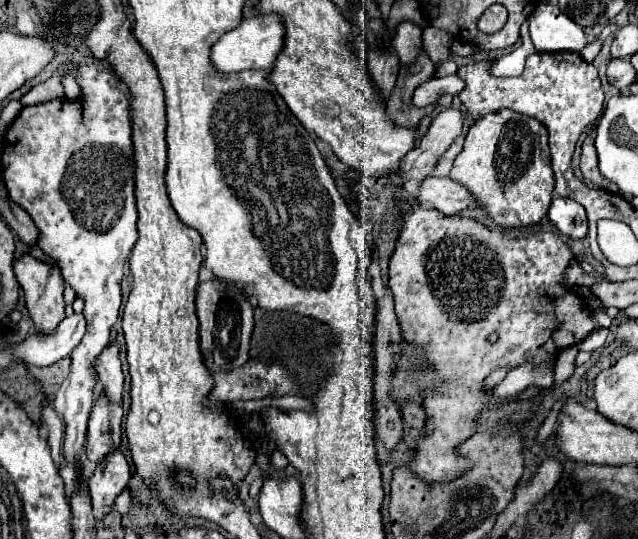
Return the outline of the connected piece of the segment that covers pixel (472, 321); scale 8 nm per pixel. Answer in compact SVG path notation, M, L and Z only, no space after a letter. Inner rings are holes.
M422 205L408 209L396 251L390 259L388 287L394 295L402 335L416 345L426 347L428 361L434 363L440 377L446 379L444 387L430 385L426 389L424 409L428 413L428 431L426 439L420 439L410 463L420 477L426 477L426 481L444 481L458 477L458 473L470 467L470 463L456 455L454 449L474 433L474 417L478 411L496 403L492 391L484 391L484 379L492 369L514 369L526 361L550 361L560 349L576 345L590 331L598 329L598 323L584 301L576 297L572 289L562 285L562 271L570 259L572 253L568 245L554 233L520 235L512 239L470 219L440 217L436 209L424 209ZM492 331L498 331L500 337L494 343L488 339Z

